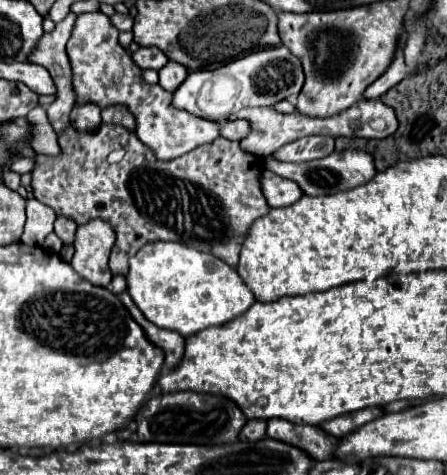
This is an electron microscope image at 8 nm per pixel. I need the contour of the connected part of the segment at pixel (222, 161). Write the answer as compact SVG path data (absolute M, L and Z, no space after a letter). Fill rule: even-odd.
M103 123L97 131L91 133L79 133L69 127L59 133L59 145L63 149L59 157L35 155L37 167L33 171L31 183L33 193L59 217L71 217L77 225L89 223L91 219L105 219L113 227L117 235L109 259L109 269L113 271L113 275L125 275L125 271L129 271L129 259L143 247L143 243L149 241L177 241L187 247L209 251L227 265L235 267L239 263L239 253L247 239L249 227L255 219L265 217L271 211L261 191L261 175L265 169L263 159L241 151L237 141L229 141L225 137L201 145L195 151L173 161L157 159L153 151L137 139L135 133L123 129L121 125ZM115 149L123 149L125 157L121 159L121 163L111 165L107 157Z

